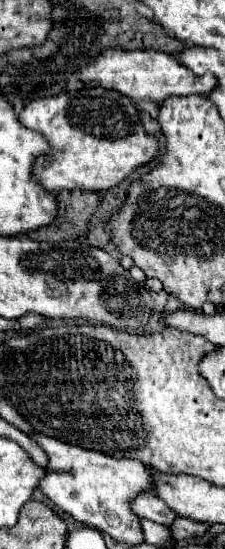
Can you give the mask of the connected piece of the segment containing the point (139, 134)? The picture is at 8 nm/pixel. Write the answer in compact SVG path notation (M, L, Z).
M101 87L35 99L23 109L19 121L27 129L43 133L51 143L51 163L41 157L35 165L39 183L51 193L65 189L107 191L121 185L133 171L149 165L159 153L159 143L147 135L135 103L117 91Z

